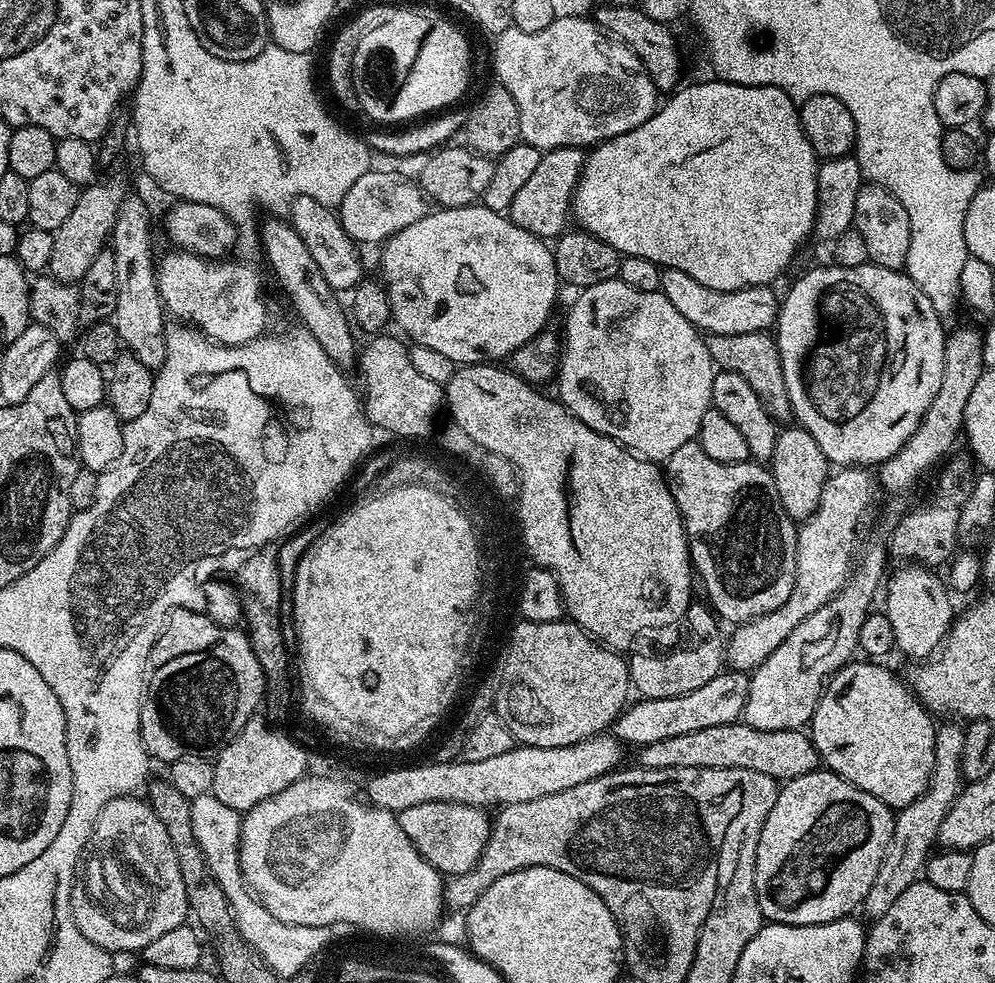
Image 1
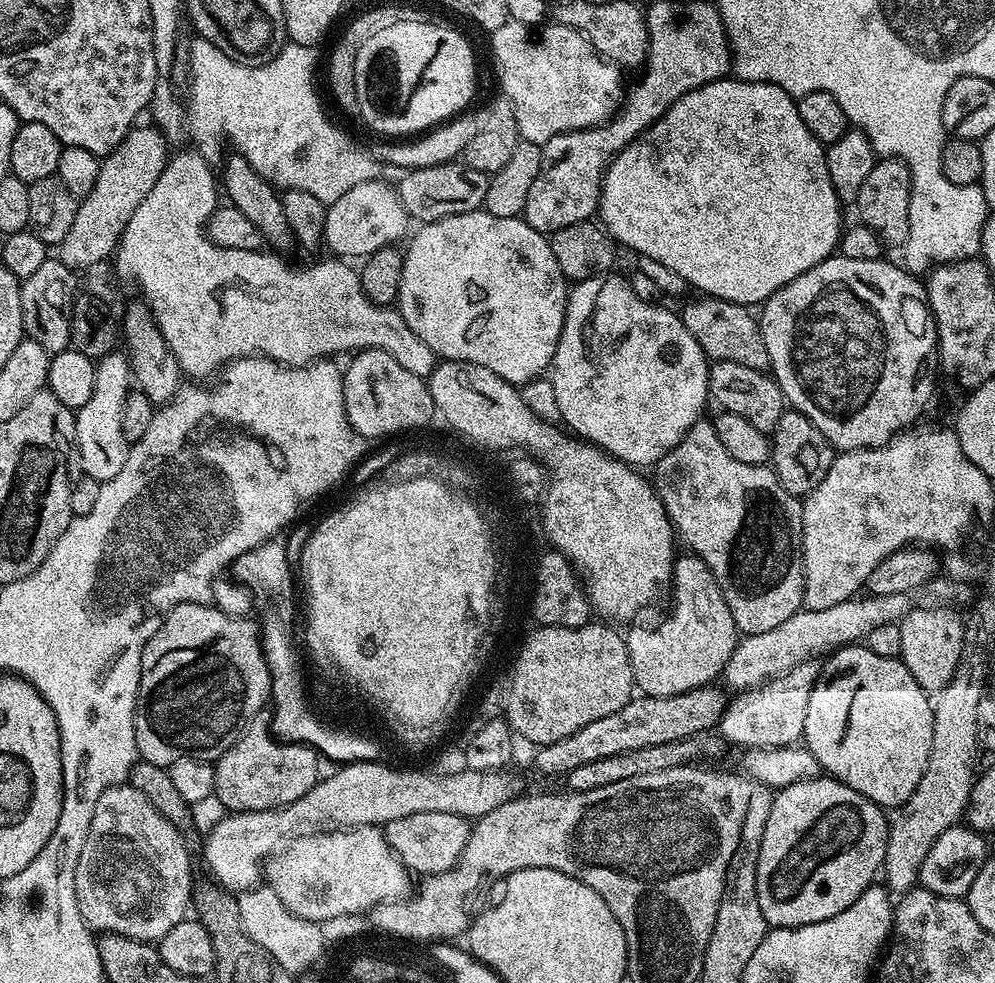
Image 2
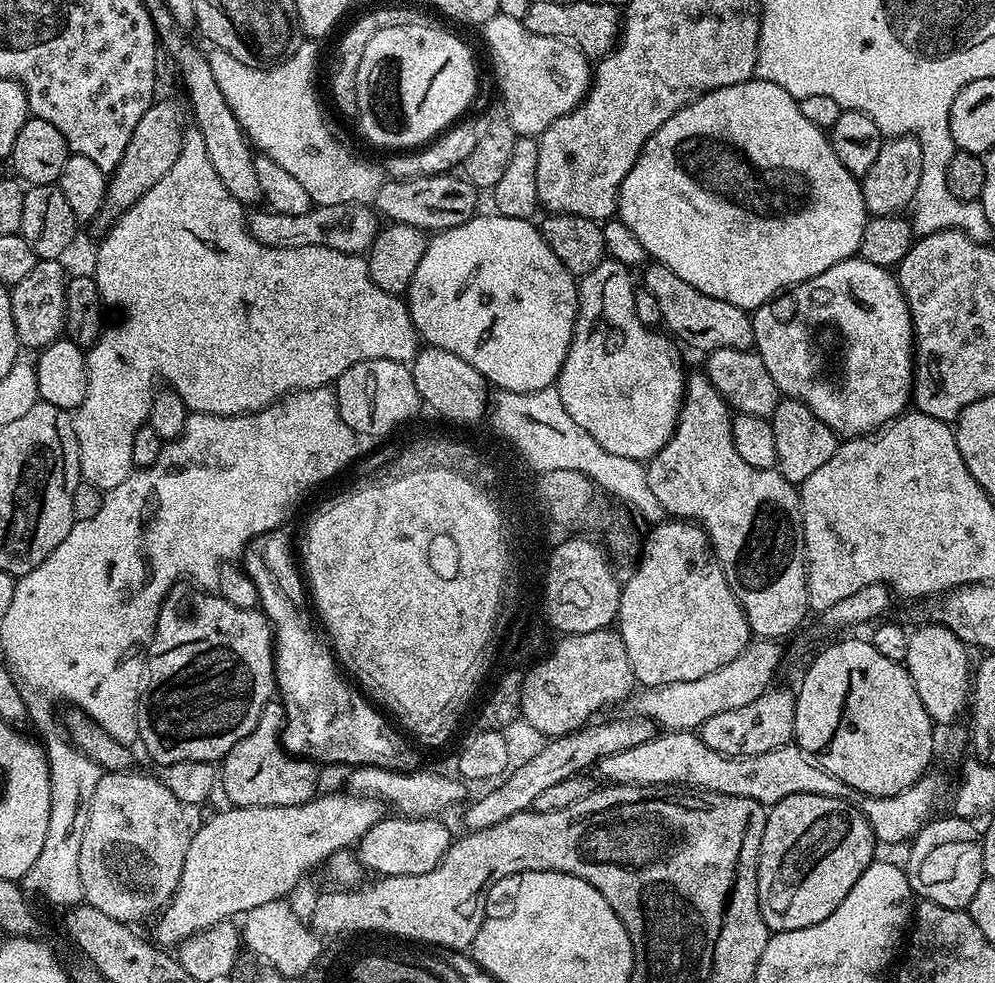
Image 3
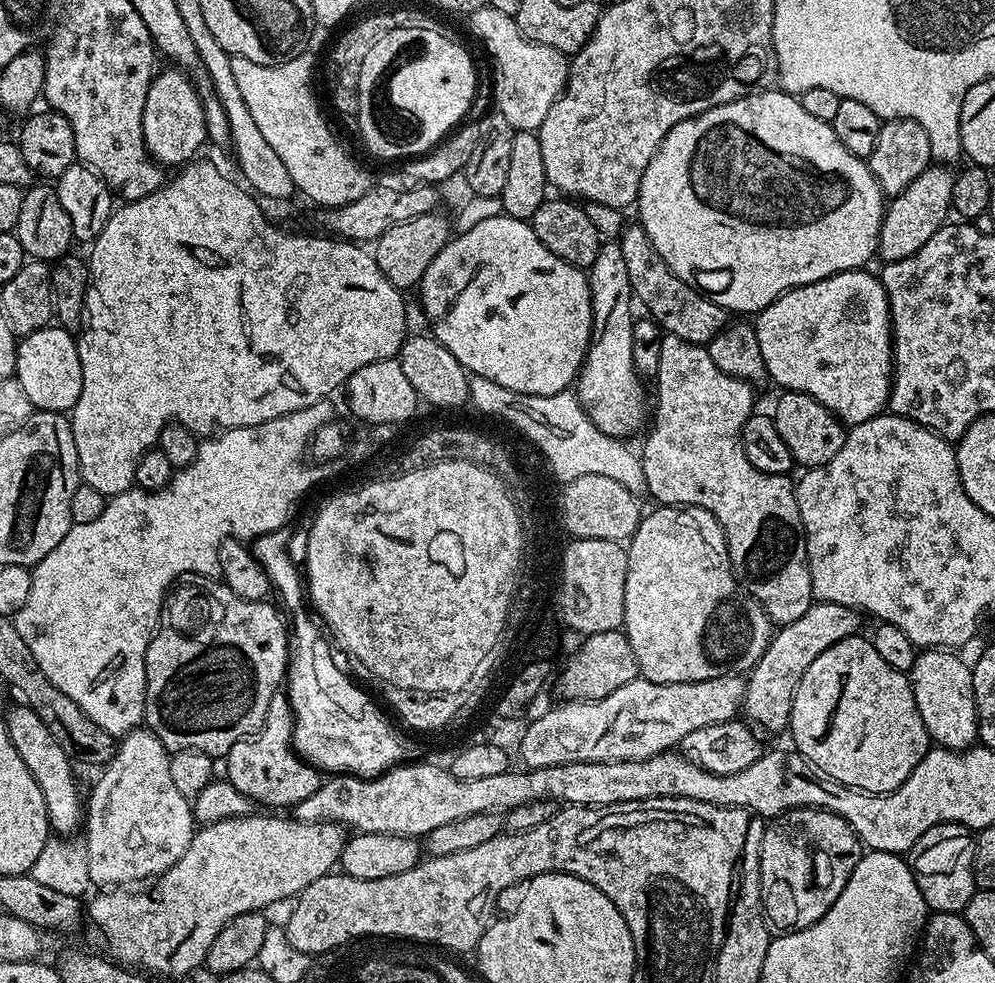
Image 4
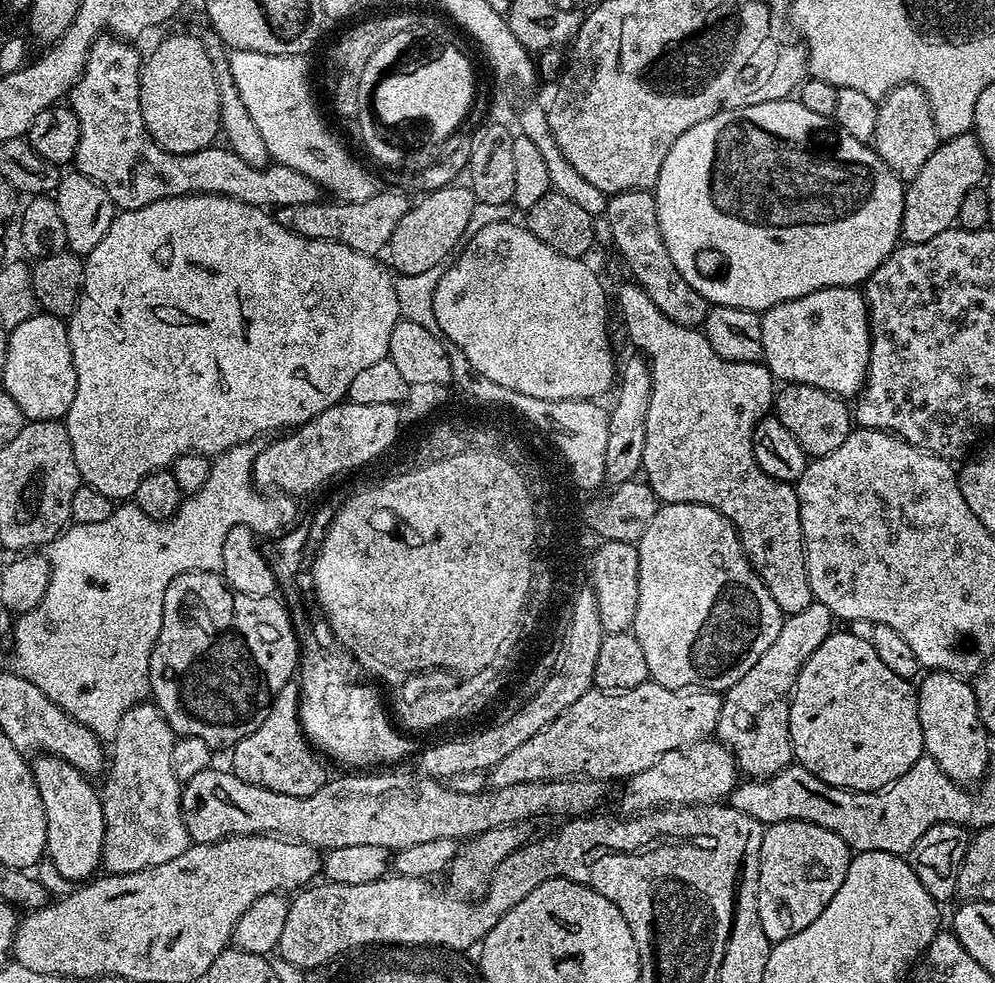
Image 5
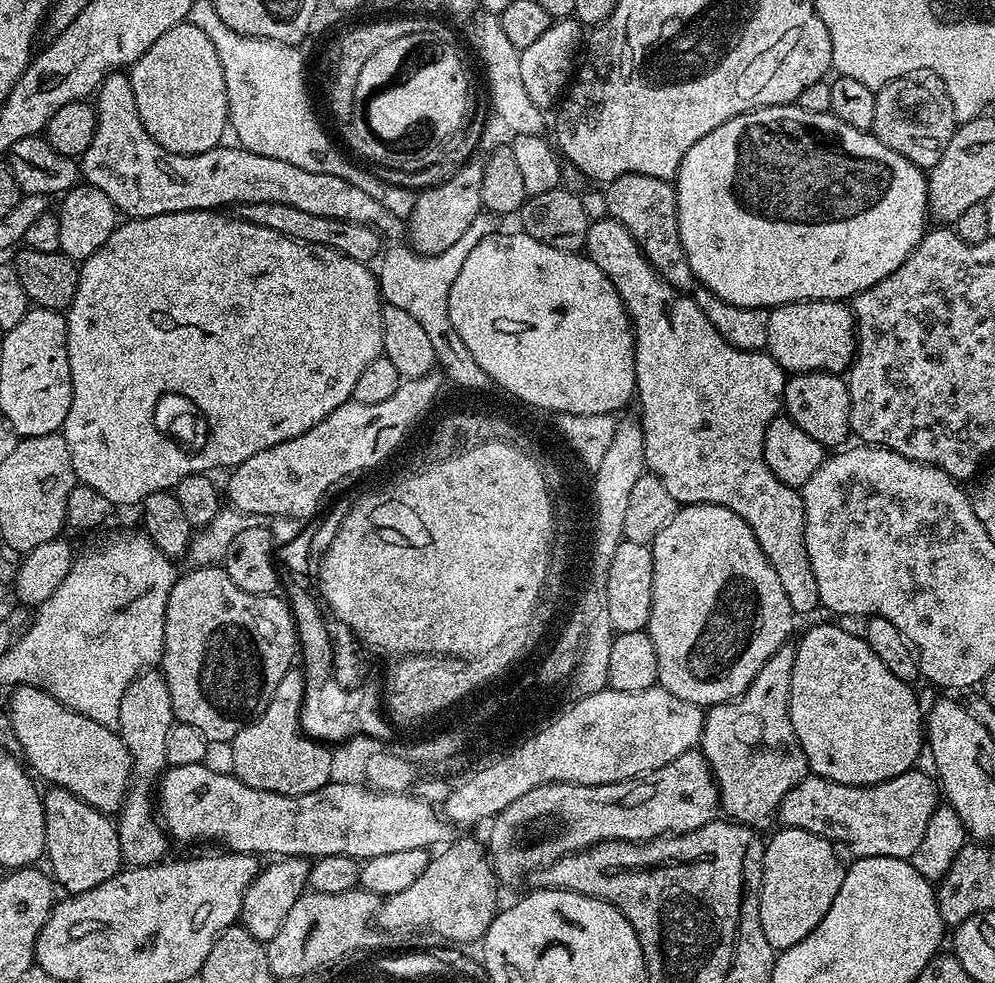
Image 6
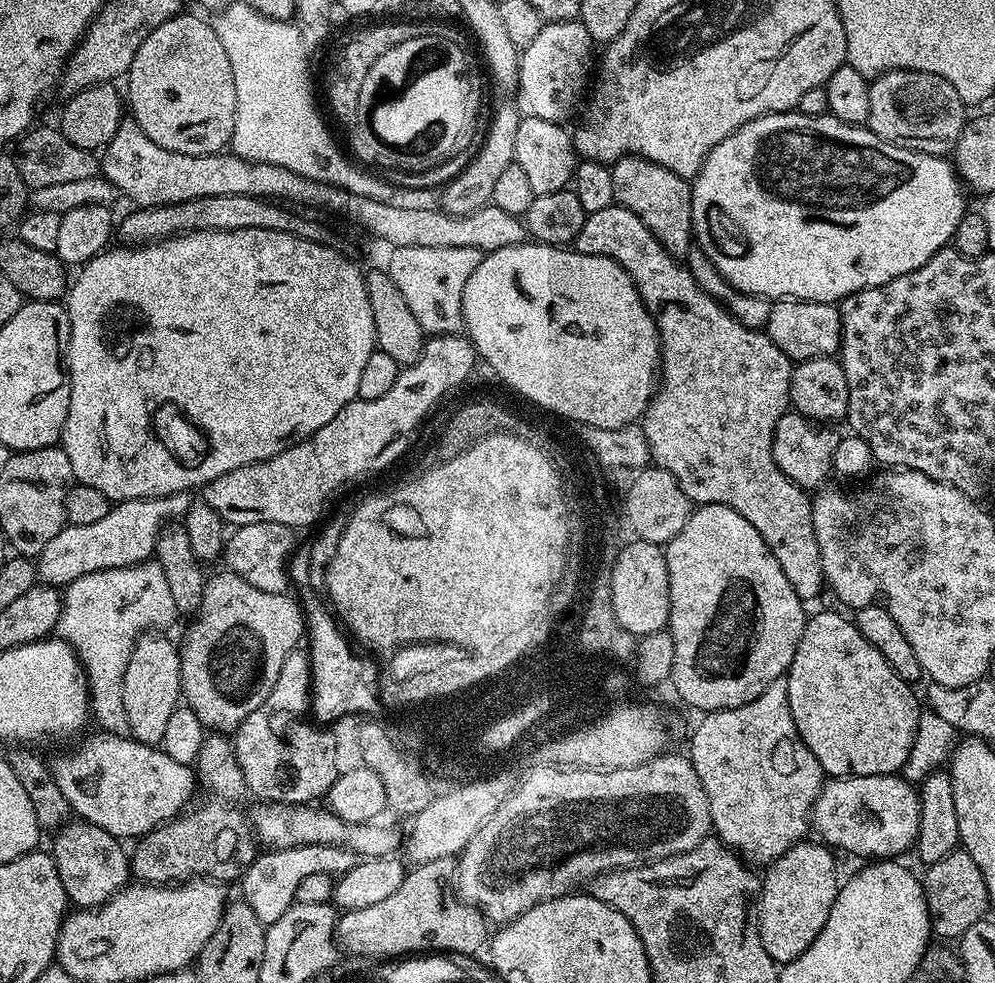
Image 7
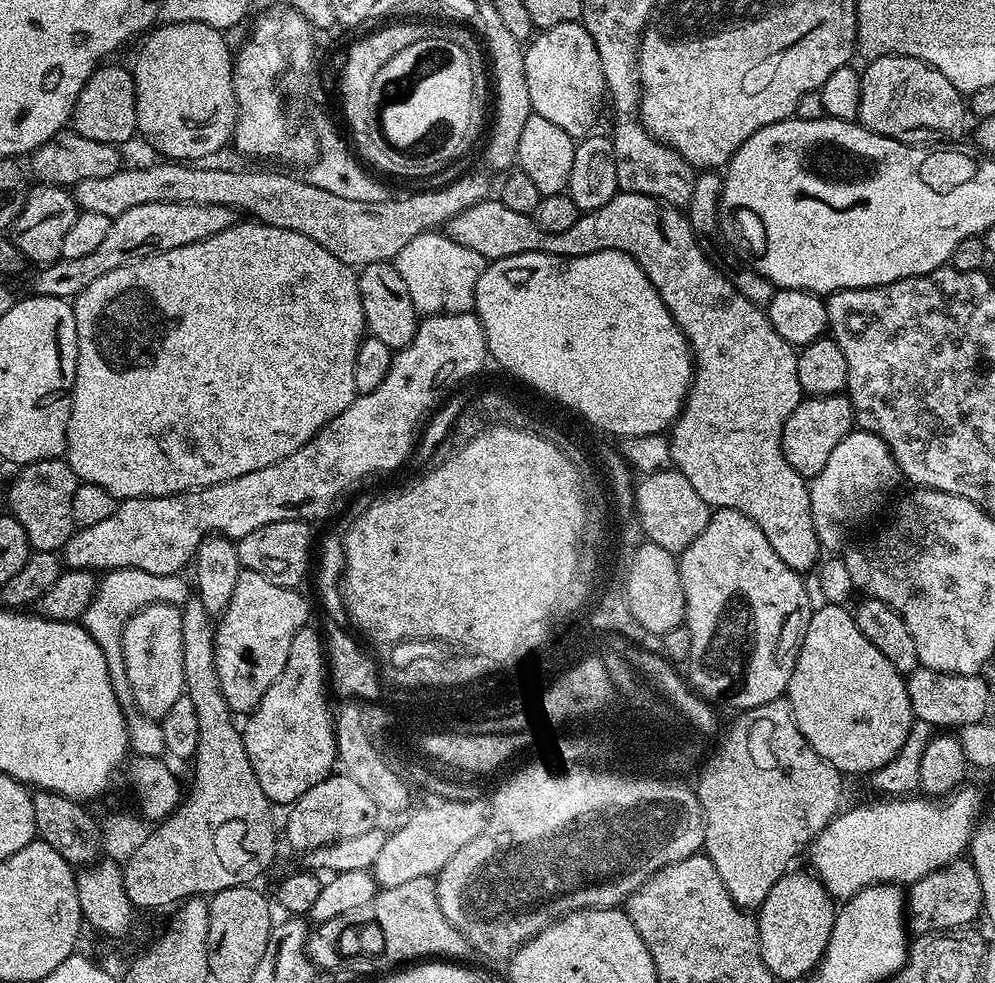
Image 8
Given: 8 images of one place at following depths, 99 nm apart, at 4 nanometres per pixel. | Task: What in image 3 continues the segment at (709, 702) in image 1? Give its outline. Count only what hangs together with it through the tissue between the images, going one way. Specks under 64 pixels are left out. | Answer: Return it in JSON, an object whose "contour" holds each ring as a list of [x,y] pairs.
{"contour":[[[631,715],[625,720],[612,720],[606,724],[596,725],[596,722],[592,722],[581,728],[579,732],[551,737],[529,760],[522,761],[520,765],[517,763],[499,783],[489,787],[492,789],[485,796],[478,797],[465,810],[463,827],[470,832],[486,830],[494,826],[494,822],[500,822],[502,818],[510,818],[510,814],[527,812],[532,807],[532,800],[538,798],[542,790],[562,782],[562,778],[581,775],[595,765],[597,760],[606,758],[610,754],[618,754],[622,750],[630,750],[630,746],[642,746],[642,742],[657,735],[657,725],[648,717]]]}

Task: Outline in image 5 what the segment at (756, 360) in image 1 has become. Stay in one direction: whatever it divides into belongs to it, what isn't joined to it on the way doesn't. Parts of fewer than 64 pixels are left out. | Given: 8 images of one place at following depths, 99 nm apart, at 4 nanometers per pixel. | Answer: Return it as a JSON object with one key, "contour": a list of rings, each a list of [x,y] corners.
{"contour":[[[626,190],[608,197],[611,247],[616,248],[618,255],[624,259],[626,267],[632,271],[631,279],[642,290],[646,290],[650,302],[670,318],[670,322],[678,322],[678,326],[700,328],[708,316],[710,307],[706,298],[678,274],[678,266],[674,266],[674,258],[670,258],[670,250],[662,238],[662,230],[658,226],[658,206],[655,195],[648,190]]]}

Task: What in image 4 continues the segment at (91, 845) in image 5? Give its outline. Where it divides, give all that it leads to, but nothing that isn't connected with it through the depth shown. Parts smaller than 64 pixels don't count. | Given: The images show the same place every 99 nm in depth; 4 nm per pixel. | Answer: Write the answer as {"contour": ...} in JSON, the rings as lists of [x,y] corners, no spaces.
{"contour":[[[18,702],[18,705],[10,709],[6,723],[8,737],[14,750],[18,750],[18,758],[26,762],[26,770],[34,774],[34,782],[38,782],[38,790],[42,790],[51,831],[60,838],[71,837],[73,835],[71,832],[79,833],[86,815],[86,808],[82,803],[82,792],[80,796],[80,788],[76,785],[76,772],[72,769],[74,767],[72,757],[68,756],[45,722],[42,722],[38,714],[26,703]]]}

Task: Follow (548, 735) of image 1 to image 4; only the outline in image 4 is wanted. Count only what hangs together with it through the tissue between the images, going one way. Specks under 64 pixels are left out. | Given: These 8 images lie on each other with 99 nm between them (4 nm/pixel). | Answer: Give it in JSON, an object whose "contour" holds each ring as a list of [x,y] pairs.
{"contour":[[[623,631],[584,636],[578,645],[580,649],[569,658],[564,669],[559,669],[555,677],[556,688],[564,695],[561,697],[565,701],[606,698],[606,694],[614,694],[614,690],[626,686],[626,682],[637,679],[634,650],[630,650],[630,642]]]}

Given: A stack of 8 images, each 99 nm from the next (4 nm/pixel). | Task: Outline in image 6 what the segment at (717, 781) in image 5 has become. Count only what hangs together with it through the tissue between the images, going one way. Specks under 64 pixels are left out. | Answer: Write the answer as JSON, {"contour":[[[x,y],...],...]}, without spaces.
{"contour":[[[693,750],[691,752],[678,754],[678,758],[674,758],[674,762],[670,762],[666,766],[662,766],[653,772],[647,772],[644,776],[638,776],[634,780],[619,780],[613,784],[547,784],[546,786],[538,786],[534,790],[530,790],[530,794],[522,794],[522,798],[510,802],[510,806],[506,806],[506,810],[502,810],[494,817],[490,824],[492,829],[488,832],[486,847],[492,861],[492,870],[496,874],[497,881],[499,881],[501,885],[516,884],[524,875],[525,879],[529,874],[540,871],[541,868],[550,867],[558,858],[569,856],[571,852],[580,852],[583,848],[589,848],[595,844],[601,844],[603,840],[631,840],[633,842],[643,842],[646,840],[659,840],[670,835],[680,836],[684,832],[698,830],[702,826],[706,826],[711,820],[717,819],[720,811],[720,791],[716,789],[716,781],[712,778],[712,771],[708,769],[708,763],[706,762],[703,752]]]}

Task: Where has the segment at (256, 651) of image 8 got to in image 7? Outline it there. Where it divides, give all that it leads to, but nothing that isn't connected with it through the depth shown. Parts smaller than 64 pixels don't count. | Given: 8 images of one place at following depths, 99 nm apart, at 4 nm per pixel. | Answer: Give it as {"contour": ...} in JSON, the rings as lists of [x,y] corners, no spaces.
{"contour":[[[221,570],[217,576],[209,575],[204,585],[202,606],[191,617],[184,641],[179,641],[180,653],[180,694],[183,703],[204,723],[205,729],[216,734],[232,734],[239,728],[274,690],[282,662],[301,643],[305,635],[304,613],[300,605],[288,594],[266,594],[258,586],[250,586],[246,578]]]}

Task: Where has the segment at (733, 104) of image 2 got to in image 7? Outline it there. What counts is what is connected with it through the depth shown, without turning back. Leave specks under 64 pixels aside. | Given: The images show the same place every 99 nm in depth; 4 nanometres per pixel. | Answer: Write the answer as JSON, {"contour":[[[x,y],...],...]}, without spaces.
{"contour":[[[795,110],[771,112],[746,122],[734,134],[722,138],[704,159],[704,165],[691,181],[692,185],[692,235],[695,247],[704,251],[706,258],[726,278],[730,286],[746,294],[765,296],[773,302],[785,298],[807,300],[814,304],[836,304],[863,288],[877,288],[902,274],[918,270],[935,252],[953,239],[959,222],[966,213],[961,181],[951,163],[944,156],[931,156],[909,148],[899,148],[878,138],[867,126],[842,122],[834,115],[804,116]]]}

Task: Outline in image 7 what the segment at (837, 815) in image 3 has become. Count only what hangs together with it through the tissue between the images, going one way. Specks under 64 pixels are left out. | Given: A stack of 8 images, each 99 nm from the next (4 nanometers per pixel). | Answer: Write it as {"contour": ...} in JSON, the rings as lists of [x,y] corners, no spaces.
{"contour":[[[823,843],[795,844],[773,864],[767,865],[760,886],[760,937],[766,954],[783,966],[794,962],[798,954],[818,938],[826,918],[830,918],[830,906],[840,893],[841,877],[836,877],[836,860],[833,849]]]}

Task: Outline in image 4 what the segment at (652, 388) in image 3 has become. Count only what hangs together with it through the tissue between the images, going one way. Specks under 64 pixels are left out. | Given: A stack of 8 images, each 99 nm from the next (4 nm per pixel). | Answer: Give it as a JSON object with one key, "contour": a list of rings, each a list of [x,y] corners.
{"contour":[[[601,243],[598,258],[594,258],[586,275],[592,295],[592,343],[588,346],[587,358],[580,365],[574,391],[586,414],[598,426],[598,430],[602,430],[602,434],[629,438],[640,427],[645,427],[650,416],[650,400],[644,397],[645,381],[636,371],[632,357],[634,297],[619,243]]]}

